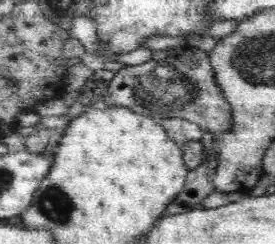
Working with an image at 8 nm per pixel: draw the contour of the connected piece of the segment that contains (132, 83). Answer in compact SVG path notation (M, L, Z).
M194 46L154 50L152 57L139 65L127 65L115 73L105 97L107 107L126 107L133 113L154 119L158 124L168 119L184 119L198 124L213 135L230 134L234 116L230 103L216 84L209 54Z

